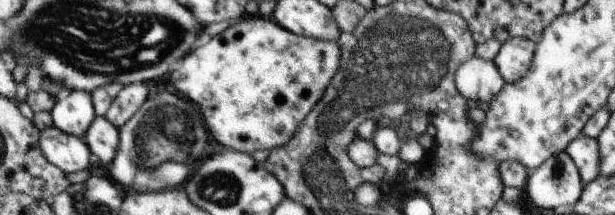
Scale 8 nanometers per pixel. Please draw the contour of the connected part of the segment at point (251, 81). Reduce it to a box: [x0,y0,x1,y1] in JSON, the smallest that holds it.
[170,17,343,154]

